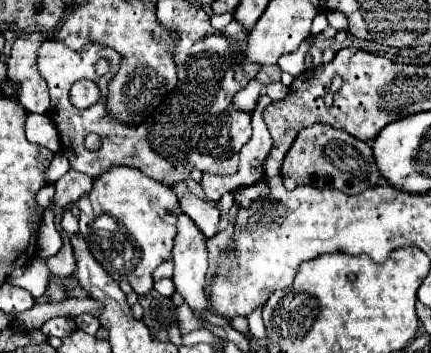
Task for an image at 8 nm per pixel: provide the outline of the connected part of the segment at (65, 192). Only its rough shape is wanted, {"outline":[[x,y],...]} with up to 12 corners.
{"outline":[[69,170],[55,182],[55,204],[85,196],[93,178]]}

